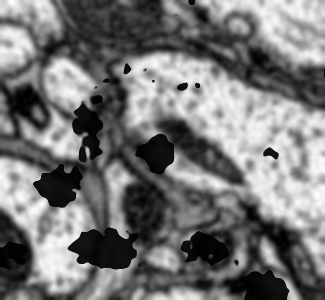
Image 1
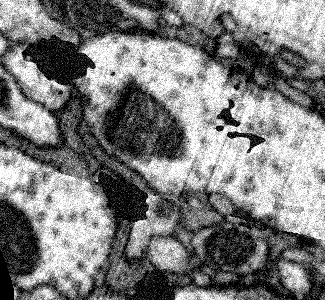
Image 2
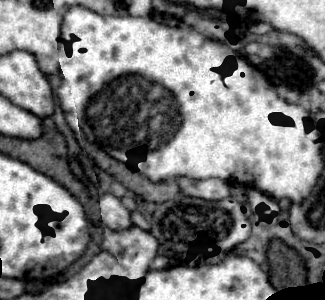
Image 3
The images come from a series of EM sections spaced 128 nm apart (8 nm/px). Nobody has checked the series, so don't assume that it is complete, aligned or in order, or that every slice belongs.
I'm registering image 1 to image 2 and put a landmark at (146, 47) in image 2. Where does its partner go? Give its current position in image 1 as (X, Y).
(166, 54)

